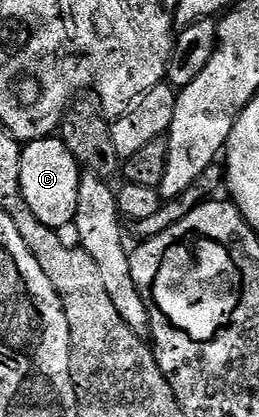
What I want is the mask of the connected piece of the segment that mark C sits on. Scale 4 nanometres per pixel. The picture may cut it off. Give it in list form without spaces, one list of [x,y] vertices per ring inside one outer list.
[[[58,136],[27,143],[22,149],[22,196],[26,196],[30,212],[34,212],[34,216],[38,216],[38,220],[52,230],[62,228],[62,224],[75,222],[81,173],[82,167]]]

